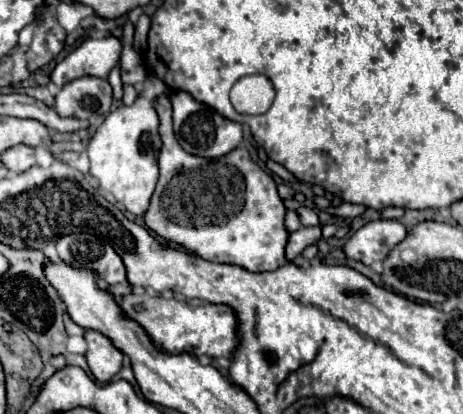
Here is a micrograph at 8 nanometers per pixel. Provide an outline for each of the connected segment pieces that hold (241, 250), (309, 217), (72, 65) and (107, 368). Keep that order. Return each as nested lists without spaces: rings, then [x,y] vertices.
[[[160,96],[156,100],[156,112],[160,118],[160,138],[162,138],[162,148],[158,156],[160,178],[150,200],[150,208],[144,214],[146,226],[154,230],[158,236],[176,242],[210,262],[236,264],[250,272],[276,270],[284,266],[286,264],[284,248],[288,242],[288,230],[284,228],[286,208],[278,196],[276,182],[272,180],[272,176],[252,162],[244,146],[228,152],[228,156],[220,156],[220,160],[200,160],[198,156],[184,152],[178,140],[174,138],[172,104],[168,96]]]
[[[300,206],[298,210],[296,210],[296,214],[300,216],[300,222],[304,224],[304,226],[318,226],[320,222],[318,222],[318,214],[312,210],[312,208],[308,208],[308,206]]]
[[[116,36],[106,38],[86,38],[76,50],[72,50],[52,72],[52,82],[64,86],[80,76],[106,78],[110,70],[118,64],[122,52],[122,42]]]
[[[86,330],[84,338],[88,342],[86,360],[92,374],[98,382],[108,382],[122,368],[124,354],[110,342],[110,338],[96,330]]]

